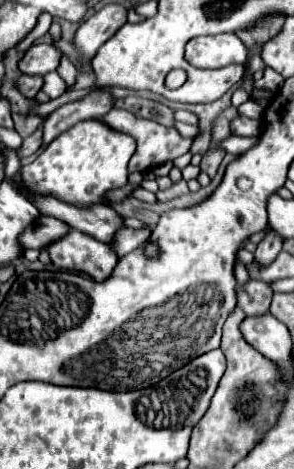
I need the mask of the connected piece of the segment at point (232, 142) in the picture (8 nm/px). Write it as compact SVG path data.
M231 135L231 137L227 137L223 143L221 143L221 147L227 151L227 153L233 153L233 155L243 155L245 151L249 151L251 147L255 147L257 143L259 143L259 135L255 135L255 137L239 137L239 135Z

